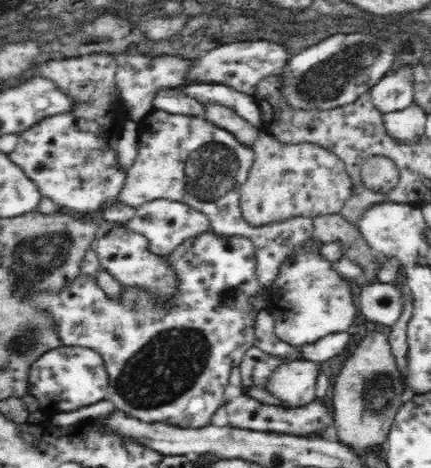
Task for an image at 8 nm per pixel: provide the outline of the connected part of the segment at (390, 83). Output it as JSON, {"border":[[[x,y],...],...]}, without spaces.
{"border":[[[411,65],[390,71],[375,86],[369,88],[373,105],[380,113],[397,112],[412,106],[414,100],[412,72]]]}

